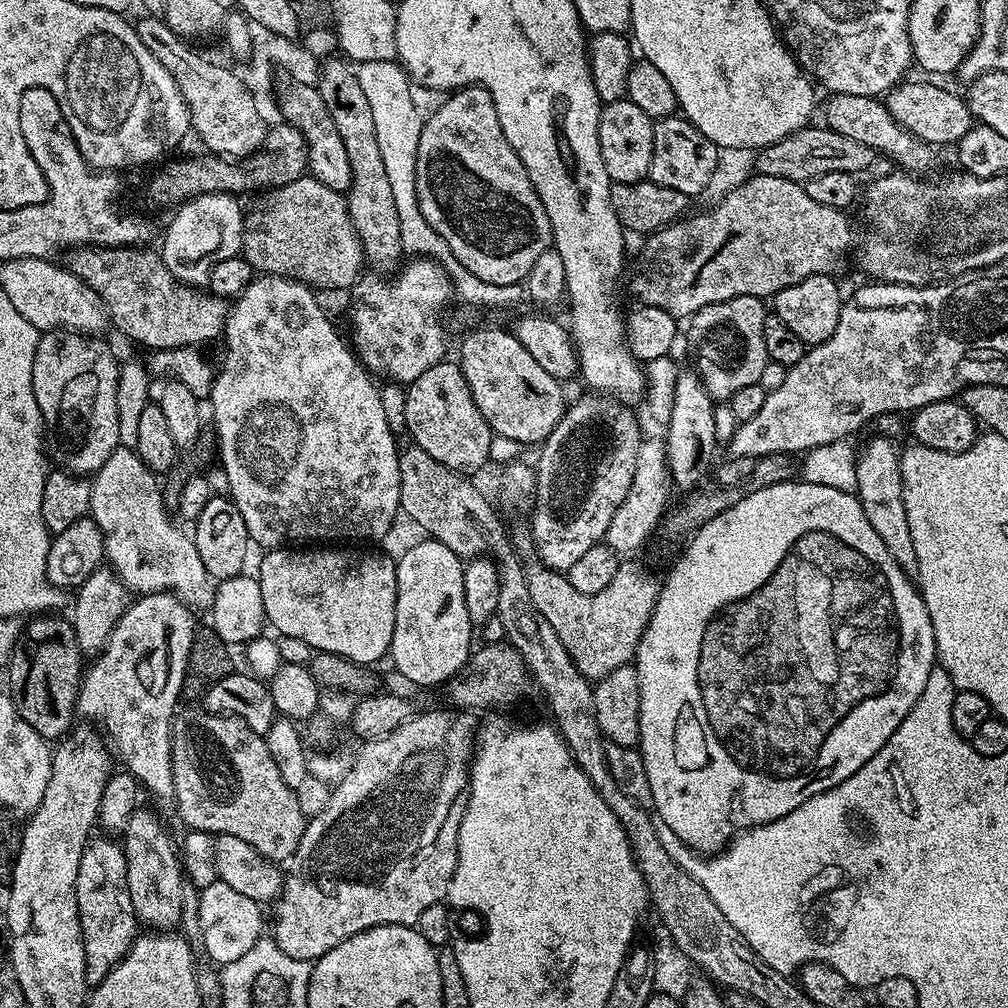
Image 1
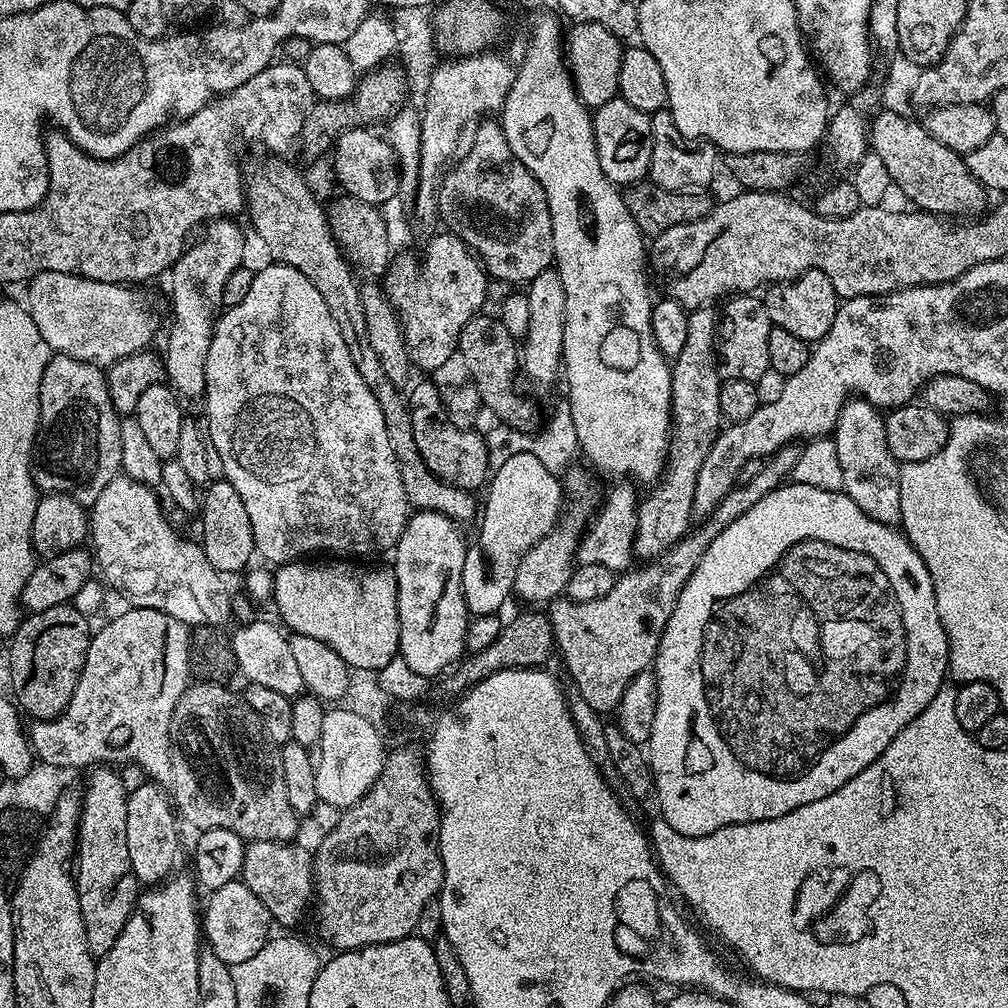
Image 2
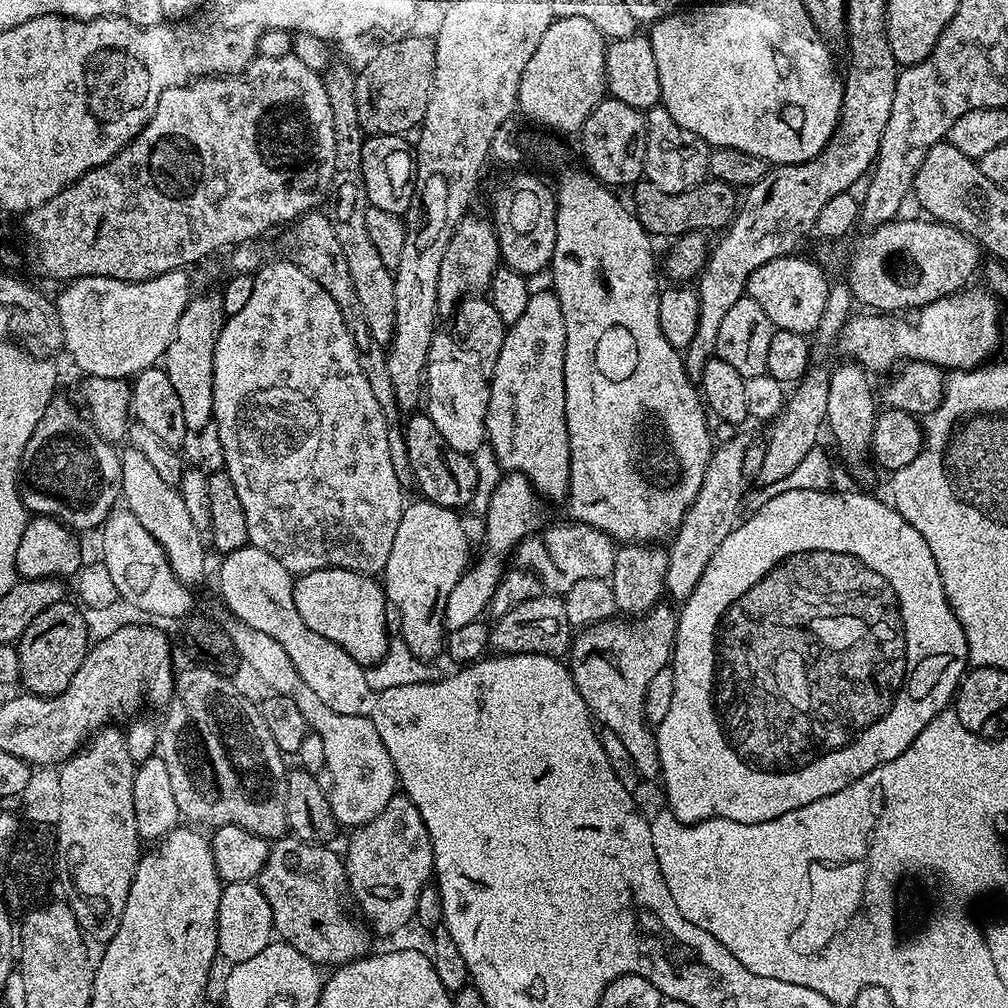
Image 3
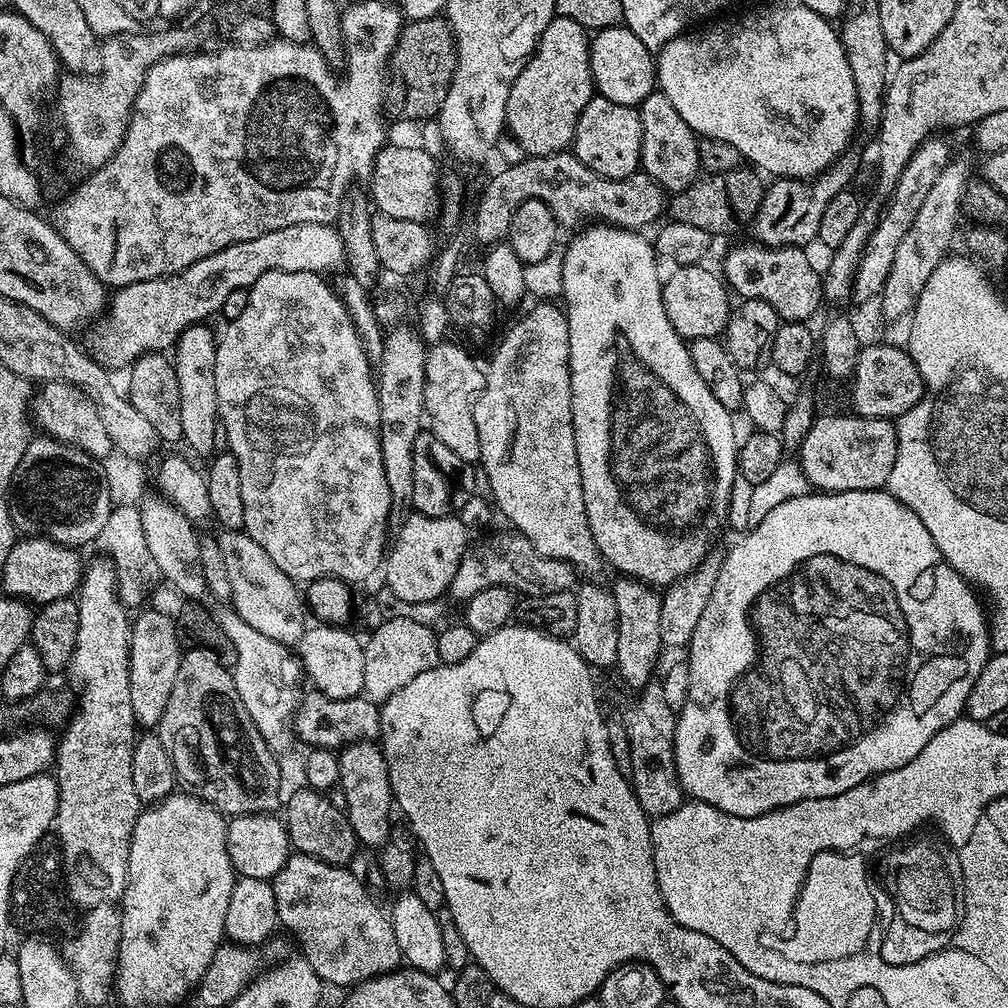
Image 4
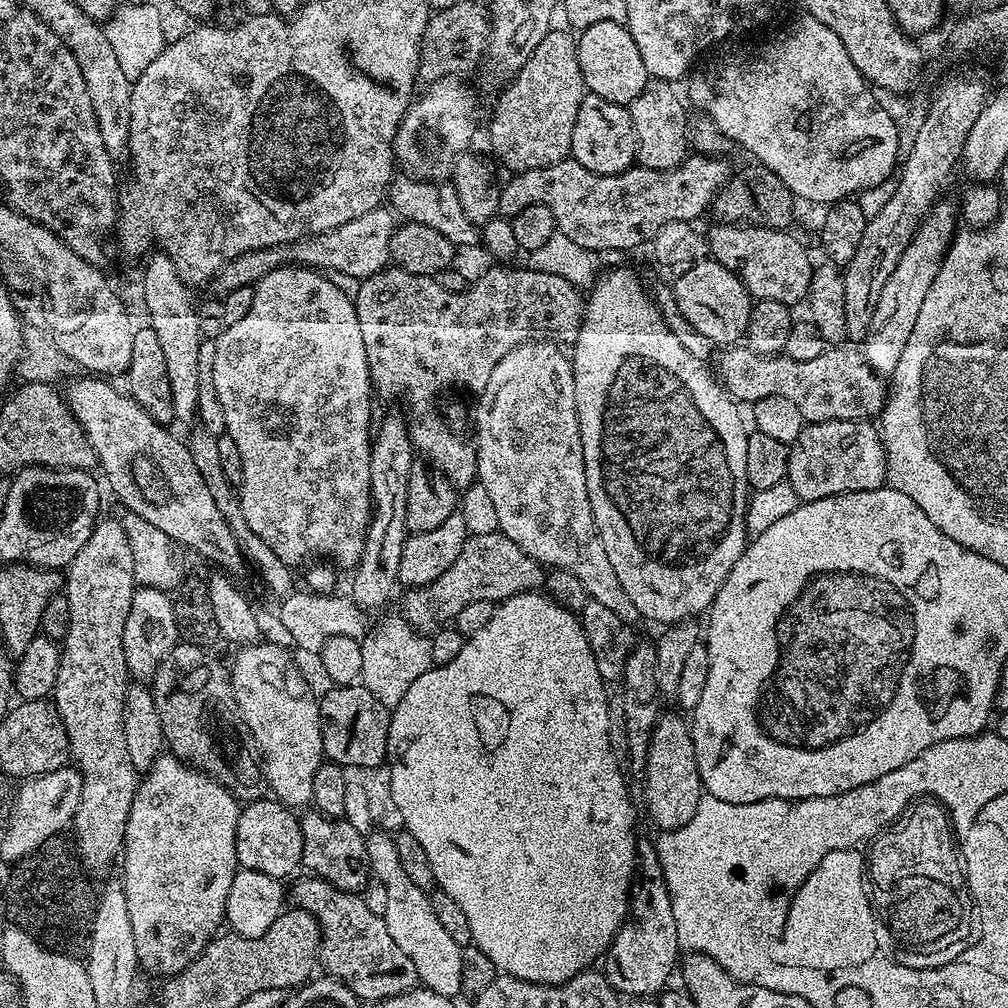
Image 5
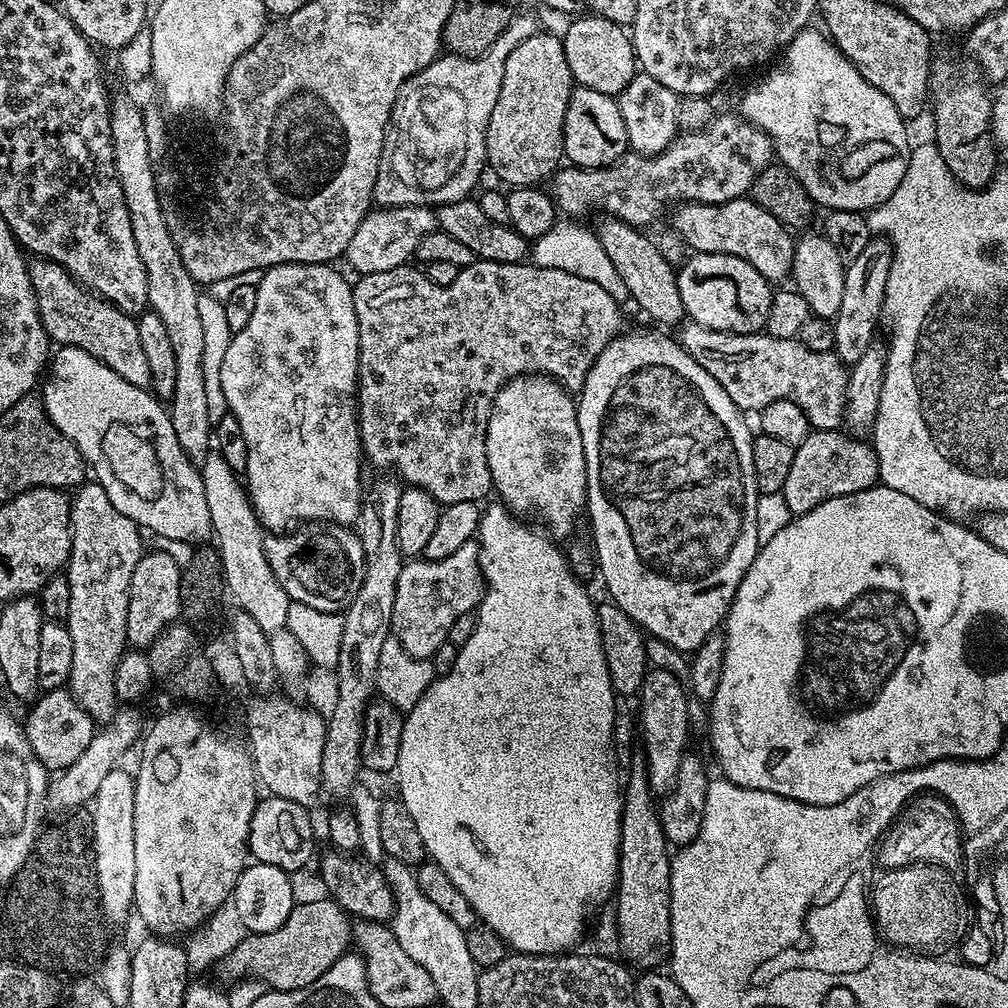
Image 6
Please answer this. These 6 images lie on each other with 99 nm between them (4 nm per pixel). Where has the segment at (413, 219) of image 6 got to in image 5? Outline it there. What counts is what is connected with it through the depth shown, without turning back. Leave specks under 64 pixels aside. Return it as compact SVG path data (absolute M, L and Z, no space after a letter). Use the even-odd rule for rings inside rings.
M381 206L338 226L329 232L323 232L317 236L306 236L302 240L295 240L290 245L278 248L263 248L242 254L227 264L219 273L218 280L221 280L224 292L235 288L241 288L247 284L255 285L266 274L270 274L276 268L288 265L327 270L329 273L340 276L353 276L356 282L364 279L365 276L373 276L376 272L382 272L389 267L390 238L398 227L397 217L391 207Z

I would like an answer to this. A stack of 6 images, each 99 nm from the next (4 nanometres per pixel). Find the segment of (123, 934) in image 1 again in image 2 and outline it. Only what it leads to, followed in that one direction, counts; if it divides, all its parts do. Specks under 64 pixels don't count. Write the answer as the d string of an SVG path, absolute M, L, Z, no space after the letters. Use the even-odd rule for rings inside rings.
M96 766L88 774L88 785L82 791L80 805L78 863L75 865L74 875L76 892L80 895L78 906L82 910L82 922L86 926L88 950L99 958L106 954L106 950L110 950L110 946L114 946L114 942L118 942L122 926L126 926L131 918L138 899L138 881L130 864L130 849L126 846L126 802L129 792L122 786L122 778L115 767Z

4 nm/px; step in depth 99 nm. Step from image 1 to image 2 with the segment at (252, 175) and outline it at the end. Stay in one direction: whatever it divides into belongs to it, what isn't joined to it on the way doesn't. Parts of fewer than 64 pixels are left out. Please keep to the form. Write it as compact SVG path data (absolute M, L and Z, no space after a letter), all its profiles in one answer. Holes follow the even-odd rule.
M386 63L367 71L359 77L356 88L346 100L315 101L314 107L304 124L299 143L312 156L320 156L329 151L336 143L336 137L348 130L374 126L376 122L386 122L405 105L409 95L405 69L398 64ZM406 98L406 101L404 101Z

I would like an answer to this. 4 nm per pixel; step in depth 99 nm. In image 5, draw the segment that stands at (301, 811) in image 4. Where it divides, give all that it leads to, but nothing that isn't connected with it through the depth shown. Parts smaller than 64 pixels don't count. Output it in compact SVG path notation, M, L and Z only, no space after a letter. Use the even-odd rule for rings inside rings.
M308 810L300 816L302 826L302 864L311 875L338 886L338 890L363 893L372 876L370 858L366 854L365 833L354 830L350 822L335 816L324 816L315 810Z

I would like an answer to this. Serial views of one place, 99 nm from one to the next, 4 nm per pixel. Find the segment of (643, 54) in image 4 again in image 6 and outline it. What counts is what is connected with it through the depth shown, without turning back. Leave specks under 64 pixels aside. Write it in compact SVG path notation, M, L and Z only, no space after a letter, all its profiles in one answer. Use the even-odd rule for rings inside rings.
M580 14L565 32L562 32L566 63L570 66L573 81L581 88L598 90L598 94L619 96L630 78L638 71L636 52L632 49L632 37L621 25L595 14Z

